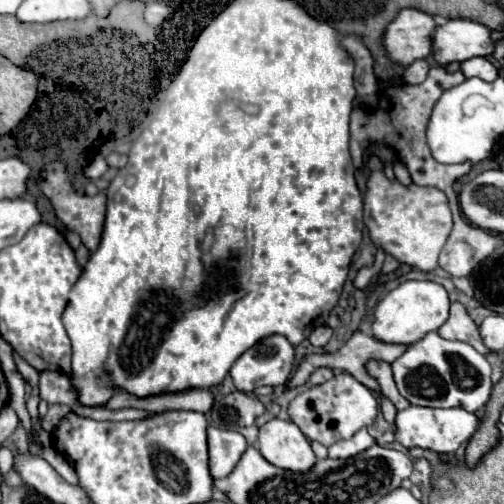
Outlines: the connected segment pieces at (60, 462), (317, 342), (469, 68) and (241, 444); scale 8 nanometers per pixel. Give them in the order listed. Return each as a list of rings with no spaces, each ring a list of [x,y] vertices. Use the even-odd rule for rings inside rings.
[[[31,442],[31,446],[29,446],[29,450],[33,452],[33,454],[37,454],[37,456],[43,456],[69,484],[77,484],[77,476],[75,476],[75,470],[63,460],[63,456],[59,456],[53,448],[41,448],[41,446],[37,446],[35,442]]]
[[[319,326],[319,328],[315,328],[313,332],[311,332],[311,336],[309,336],[309,342],[313,344],[313,346],[317,346],[317,348],[321,348],[321,346],[325,346],[327,342],[329,342],[329,338],[331,338],[331,328],[329,326]]]
[[[469,58],[469,60],[461,62],[461,72],[465,74],[465,78],[477,76],[485,82],[493,82],[499,76],[497,68],[487,58]]]
[[[217,426],[207,428],[207,444],[209,444],[209,472],[213,478],[225,478],[231,474],[243,452],[247,450],[247,442],[243,434],[235,430],[223,430]]]

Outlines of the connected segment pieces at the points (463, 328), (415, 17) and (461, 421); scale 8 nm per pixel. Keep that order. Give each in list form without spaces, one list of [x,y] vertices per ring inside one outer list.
[[[459,302],[451,304],[451,316],[437,332],[445,340],[461,340],[461,342],[471,344],[479,354],[483,354],[483,356],[489,354],[487,346],[483,344],[481,336],[477,334],[477,324],[471,320],[465,306]]]
[[[403,8],[387,24],[385,34],[381,36],[381,44],[391,62],[409,66],[413,60],[429,56],[431,52],[429,38],[433,30],[435,30],[433,16],[415,8]]]
[[[409,406],[407,410],[399,410],[395,416],[395,440],[403,446],[403,448],[413,448],[413,446],[421,446],[421,448],[429,448],[429,450],[437,450],[439,454],[451,454],[455,452],[465,440],[469,440],[473,436],[473,432],[477,430],[479,420],[475,414],[465,412],[463,408],[423,408],[423,406]]]

